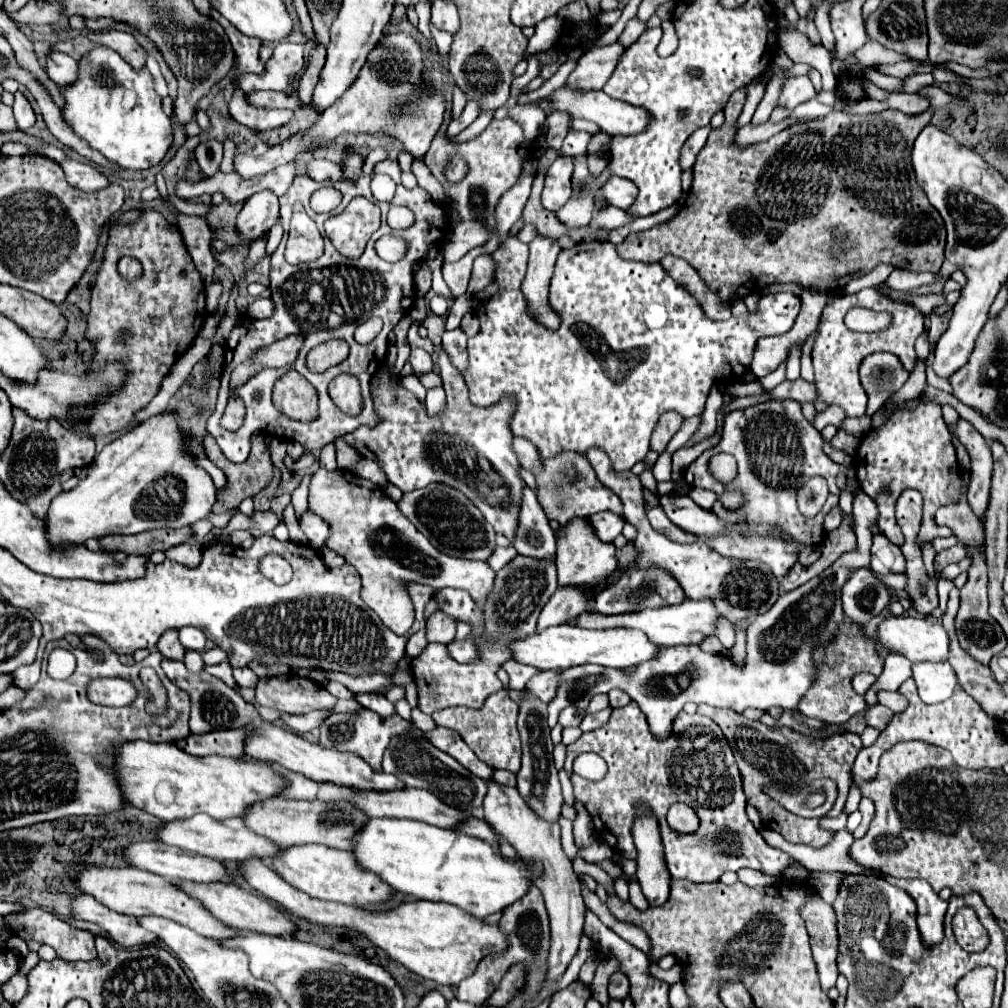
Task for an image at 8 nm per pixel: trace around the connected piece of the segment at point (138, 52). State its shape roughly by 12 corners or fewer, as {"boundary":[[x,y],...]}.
{"boundary":[[90,31],[88,39],[118,51],[134,69],[146,63],[144,47],[130,33]]}

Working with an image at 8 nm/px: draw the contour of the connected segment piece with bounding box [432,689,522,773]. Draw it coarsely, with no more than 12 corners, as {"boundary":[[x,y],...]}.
{"boundary":[[506,689],[480,709],[448,707],[432,719],[482,761],[518,773],[518,705]]}

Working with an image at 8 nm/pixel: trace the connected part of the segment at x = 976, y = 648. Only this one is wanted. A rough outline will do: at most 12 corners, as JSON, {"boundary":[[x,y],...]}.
{"boundary":[[966,545],[972,559],[960,589],[956,635],[982,665],[1006,647],[988,613],[984,547]]}

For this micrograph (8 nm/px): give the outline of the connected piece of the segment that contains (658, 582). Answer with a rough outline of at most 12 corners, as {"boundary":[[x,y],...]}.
{"boundary":[[636,569],[596,595],[598,613],[678,603],[684,591],[660,569]]}

